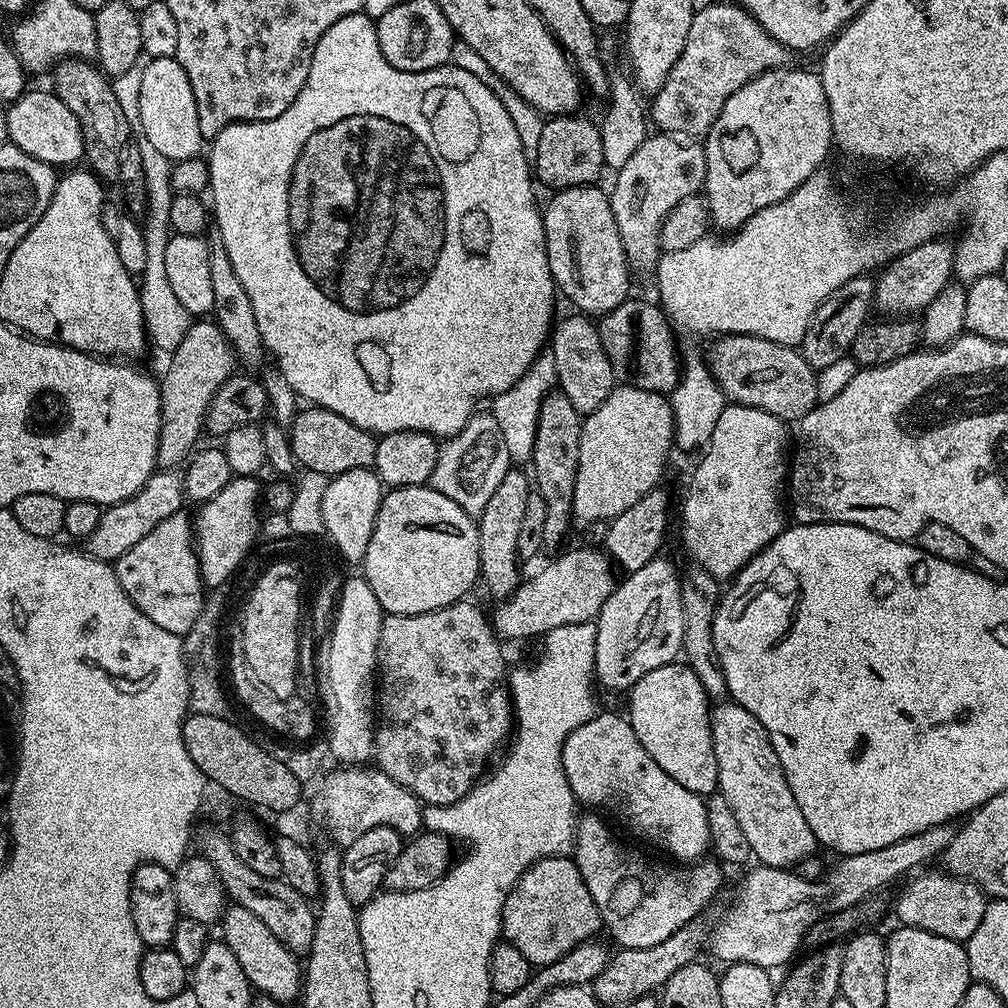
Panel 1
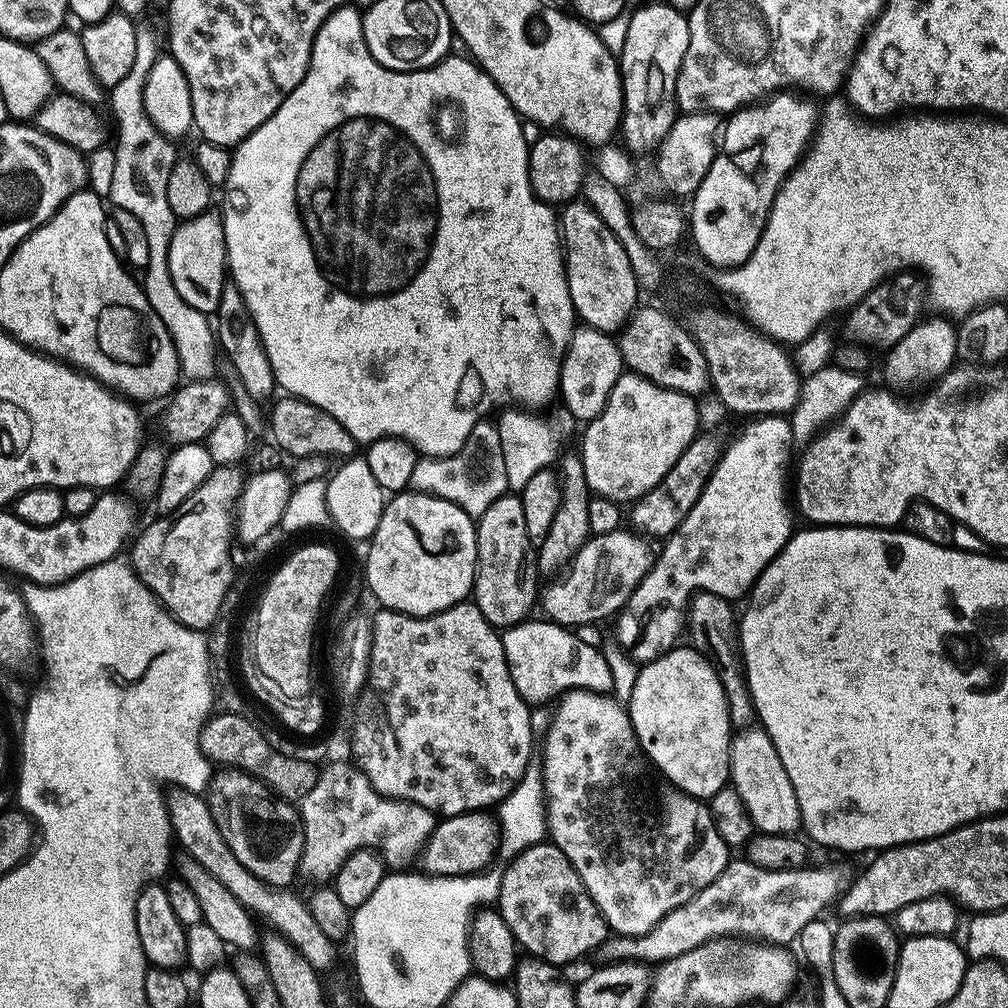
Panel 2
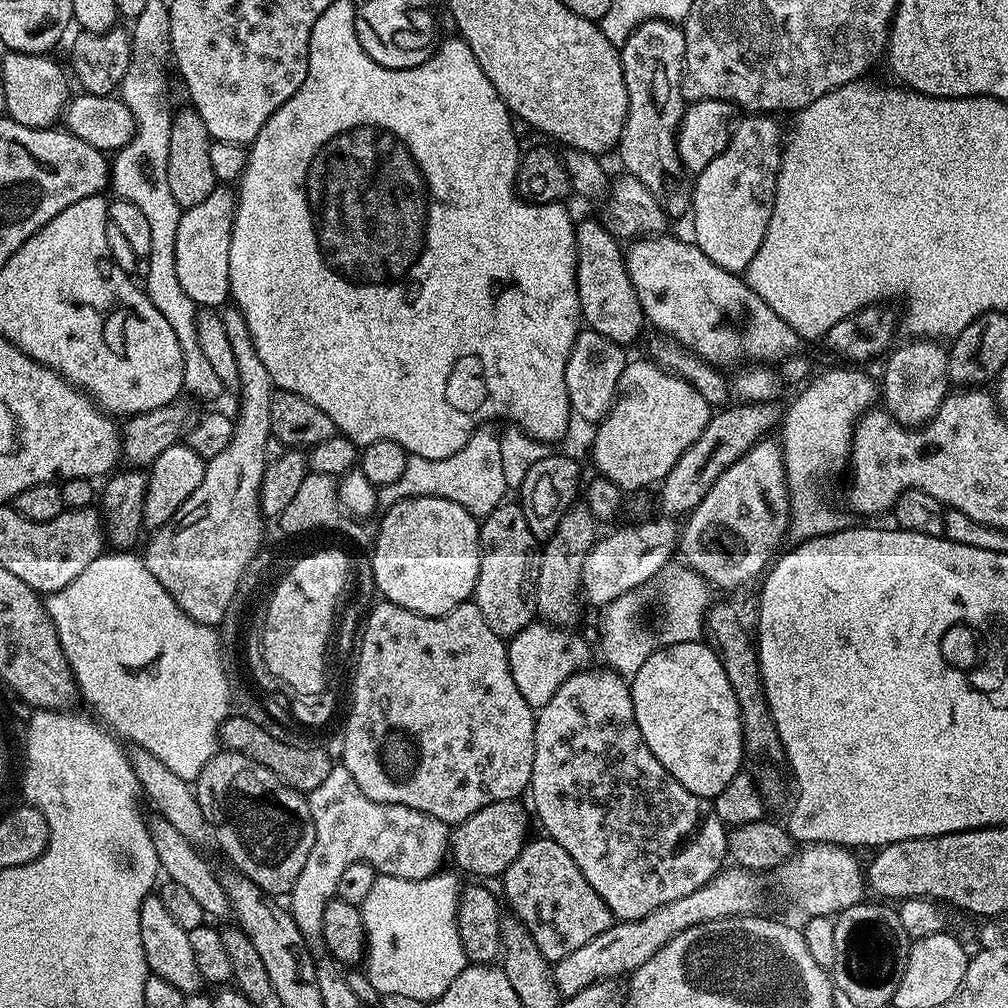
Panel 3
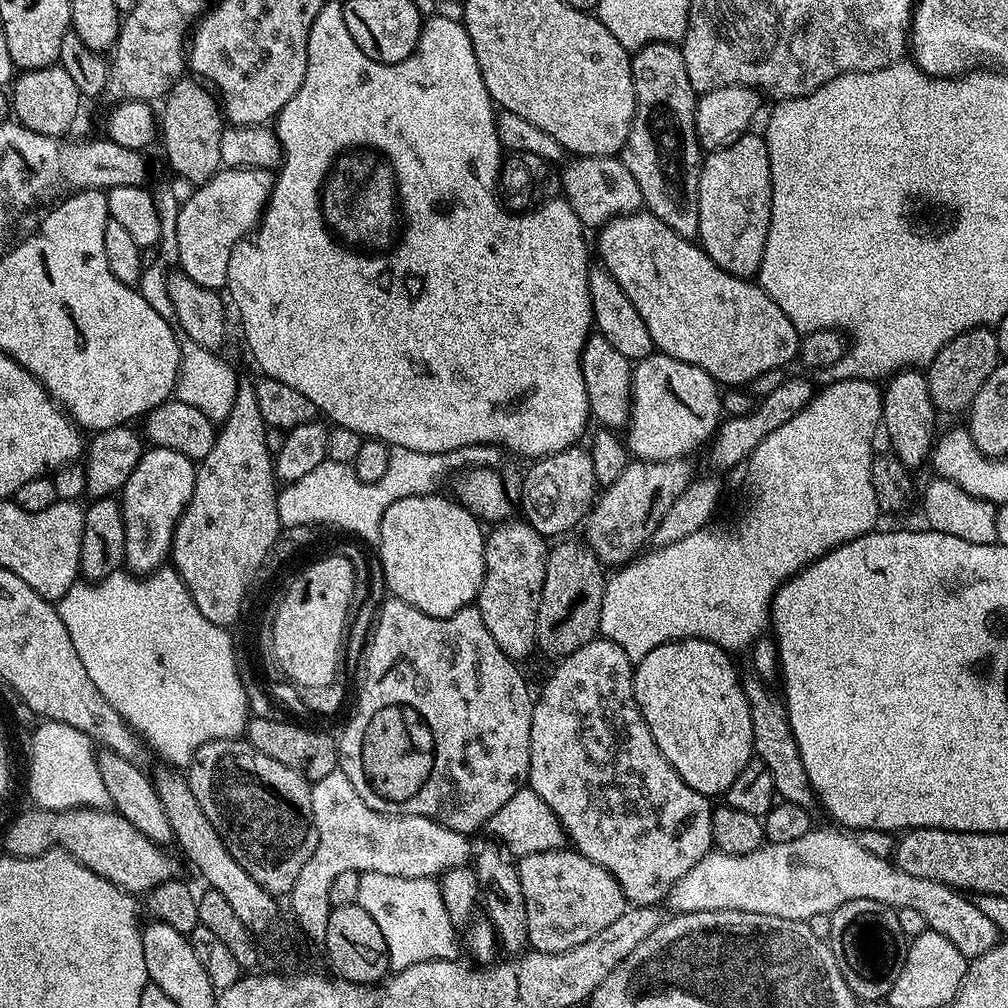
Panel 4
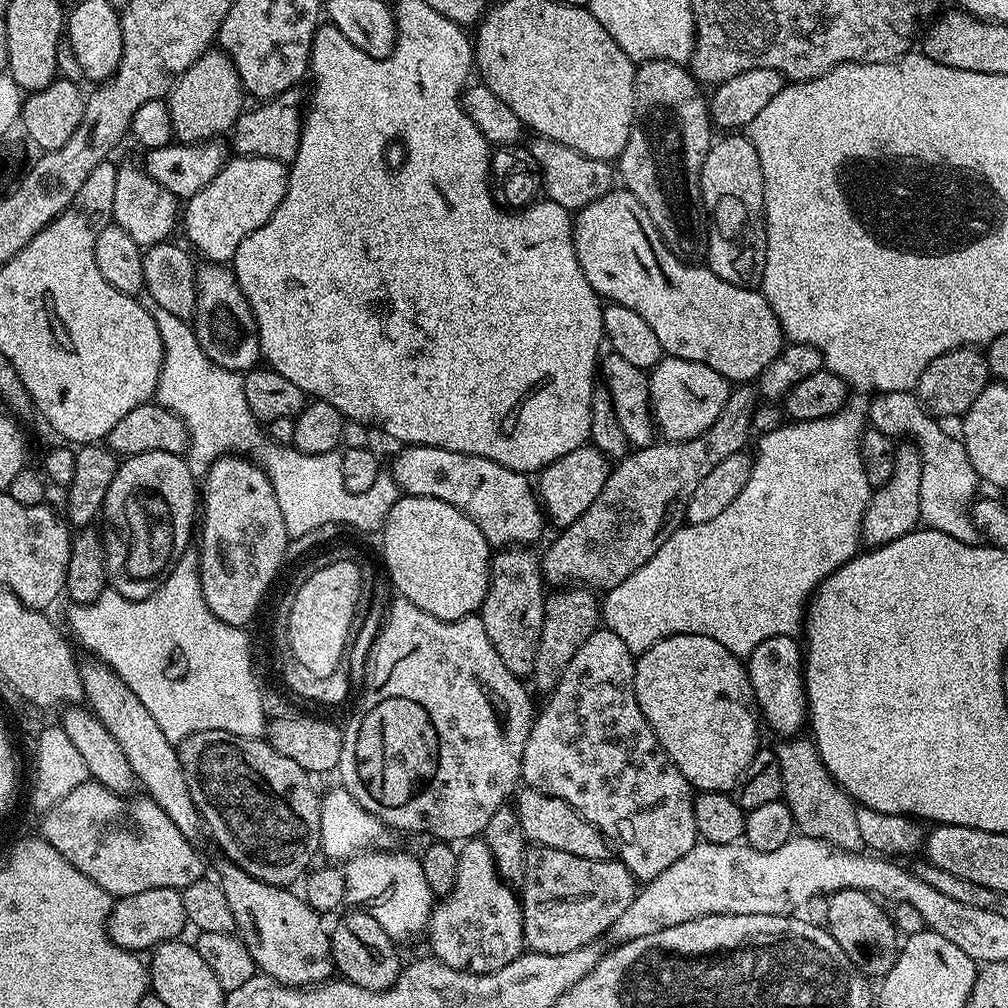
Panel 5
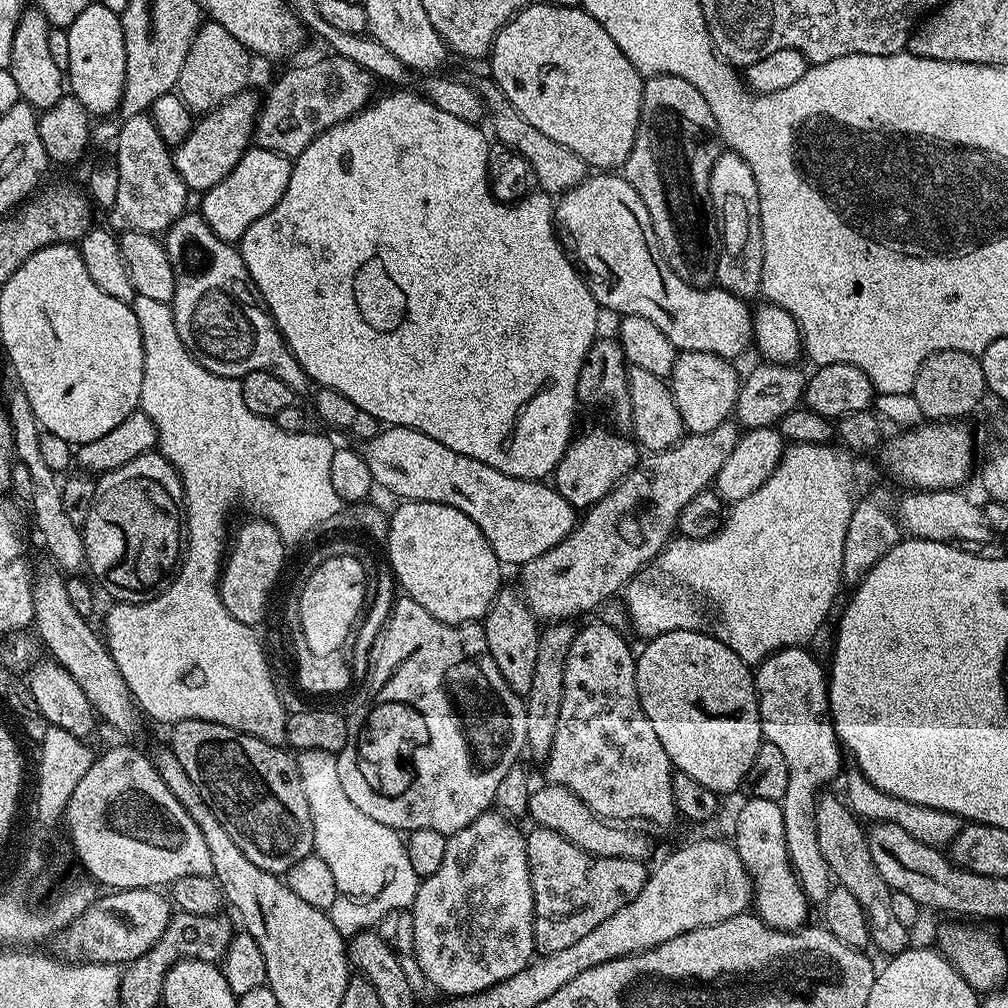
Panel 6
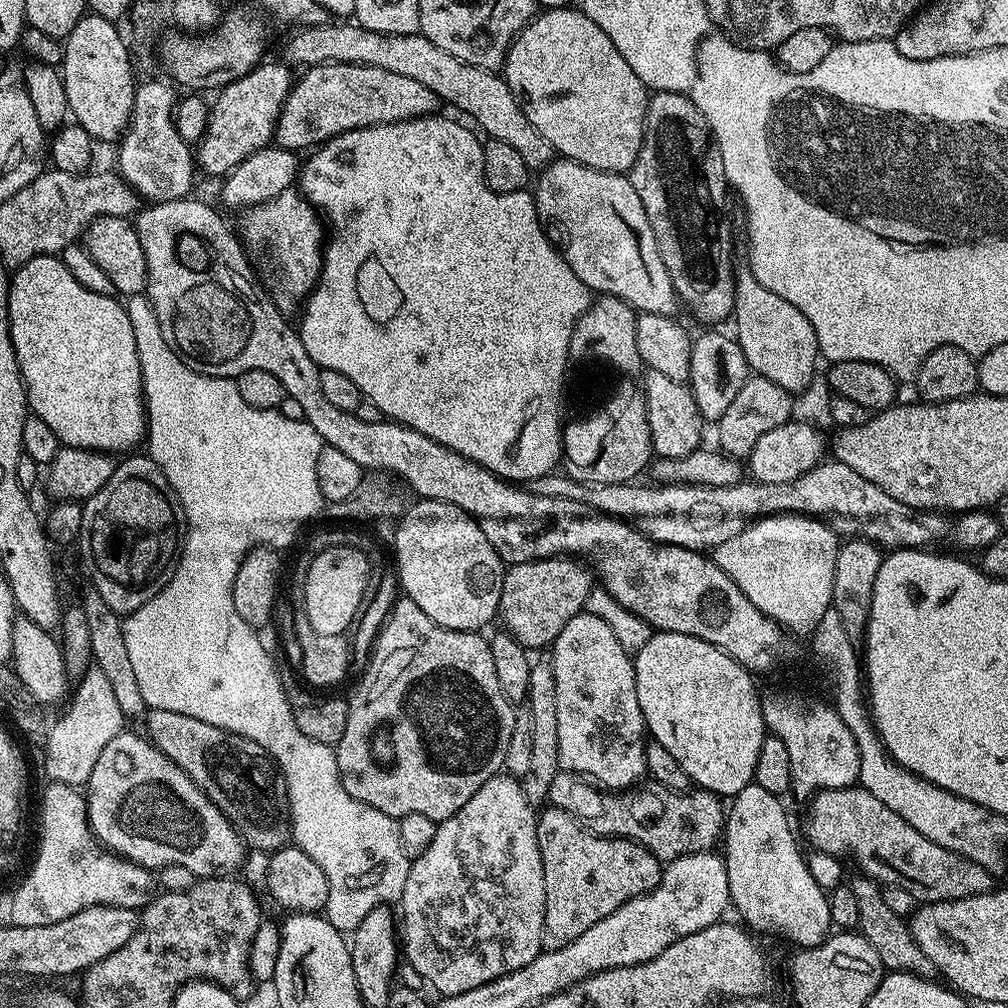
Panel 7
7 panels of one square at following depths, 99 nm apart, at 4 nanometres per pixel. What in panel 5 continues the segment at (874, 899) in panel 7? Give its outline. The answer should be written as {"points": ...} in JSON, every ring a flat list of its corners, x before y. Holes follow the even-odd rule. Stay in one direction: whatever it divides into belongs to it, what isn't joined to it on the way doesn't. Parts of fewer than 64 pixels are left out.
{"points":[[781,739,781,744,774,748,778,766,782,770,782,799,792,811,793,825,798,829,799,835,824,840,844,852,860,852,864,843,862,834,858,831,857,801,828,773,828,768,811,739,800,739]]}

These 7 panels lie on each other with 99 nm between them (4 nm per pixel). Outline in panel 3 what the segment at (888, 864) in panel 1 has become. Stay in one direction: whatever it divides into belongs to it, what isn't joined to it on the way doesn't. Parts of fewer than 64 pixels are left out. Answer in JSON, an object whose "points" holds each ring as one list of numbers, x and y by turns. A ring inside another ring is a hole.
{"points":[[737,866,725,867,706,886,694,890,694,894,686,894,686,898,674,898,666,906,658,906,646,918,641,920,621,920,614,922,598,938,590,938,586,946,574,950,566,958,555,961,552,978,561,997,567,998,578,994,578,990,586,990,599,980,615,980,627,977,636,972,642,962,650,962,666,942,670,942,682,930,705,924,711,920,721,920,727,916,751,916,759,913,760,884,757,873]]}

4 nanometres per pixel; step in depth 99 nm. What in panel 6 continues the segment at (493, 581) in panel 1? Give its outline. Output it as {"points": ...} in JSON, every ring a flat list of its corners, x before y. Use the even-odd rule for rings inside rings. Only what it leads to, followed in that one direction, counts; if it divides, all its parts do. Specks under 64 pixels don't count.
{"points":[[504,586,496,593,494,602,484,616,482,627,486,634,486,646,490,646,490,655,498,665,498,670,502,670,506,686,510,686,510,690,518,695,527,697,534,679,534,665,538,663,538,642,542,628,521,593,515,587,512,588]]}

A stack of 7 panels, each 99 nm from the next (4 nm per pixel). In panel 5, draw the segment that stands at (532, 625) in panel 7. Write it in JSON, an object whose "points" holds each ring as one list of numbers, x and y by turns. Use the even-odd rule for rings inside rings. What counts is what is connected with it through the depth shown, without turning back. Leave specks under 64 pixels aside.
{"points":[[739,383,729,391,722,414,703,436,680,441,662,440,649,447,635,449,619,461,611,469,595,502,572,524,563,527,544,556,541,555,541,576,544,577,545,583,554,588,575,584,607,590,625,581,639,566,645,565,657,553,662,542,681,527,685,519,685,506,690,495,698,488,698,483,702,482,718,463,746,446,744,444,752,434,752,414,757,403,757,389,751,383]]}

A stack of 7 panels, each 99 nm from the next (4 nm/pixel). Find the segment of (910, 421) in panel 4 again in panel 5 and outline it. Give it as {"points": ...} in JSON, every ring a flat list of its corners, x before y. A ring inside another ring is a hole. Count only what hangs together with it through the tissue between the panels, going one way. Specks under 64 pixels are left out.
{"points":[[912,442,897,443,894,470,888,481,873,491,860,523,860,539,869,549,880,548,883,544,894,542,921,523,919,512,921,477,922,458,916,445]]}

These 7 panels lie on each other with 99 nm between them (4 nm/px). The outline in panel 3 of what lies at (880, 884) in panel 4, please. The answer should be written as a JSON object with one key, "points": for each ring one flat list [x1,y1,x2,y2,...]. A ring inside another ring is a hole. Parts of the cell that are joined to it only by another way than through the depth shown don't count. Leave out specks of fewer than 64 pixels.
{"points":[[810,844,801,847,778,869,780,888,792,904,797,904,805,917,835,917,842,910,861,903,866,896,866,872,849,849,838,844]]}

